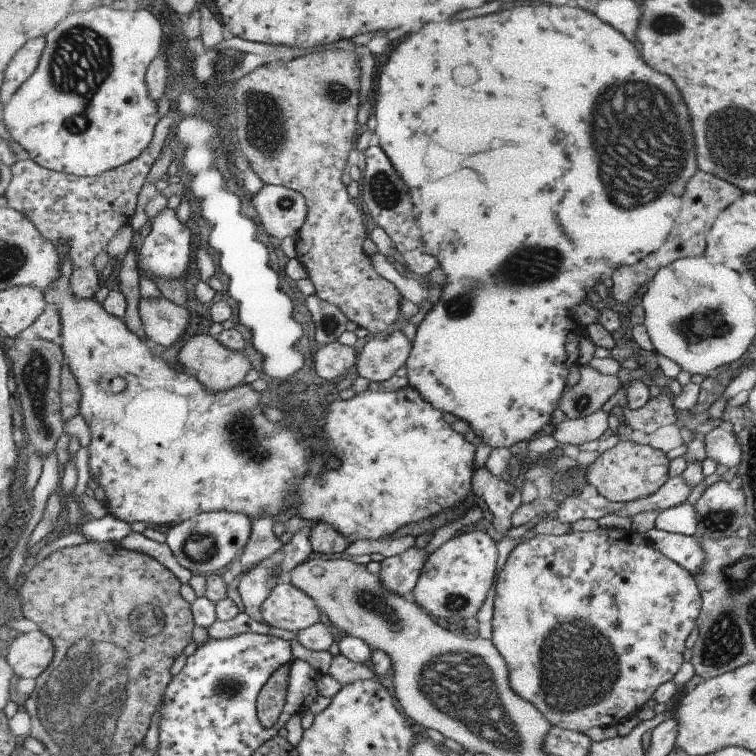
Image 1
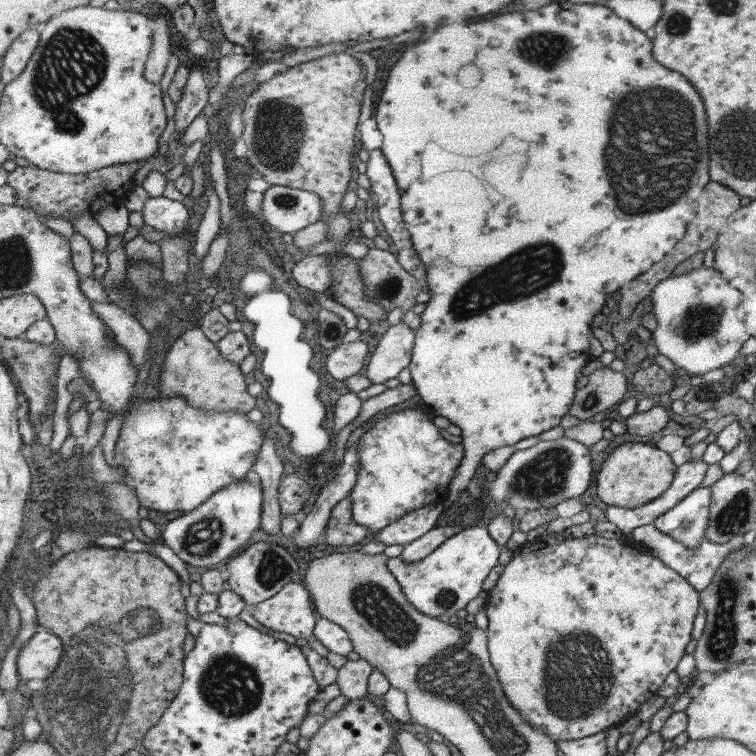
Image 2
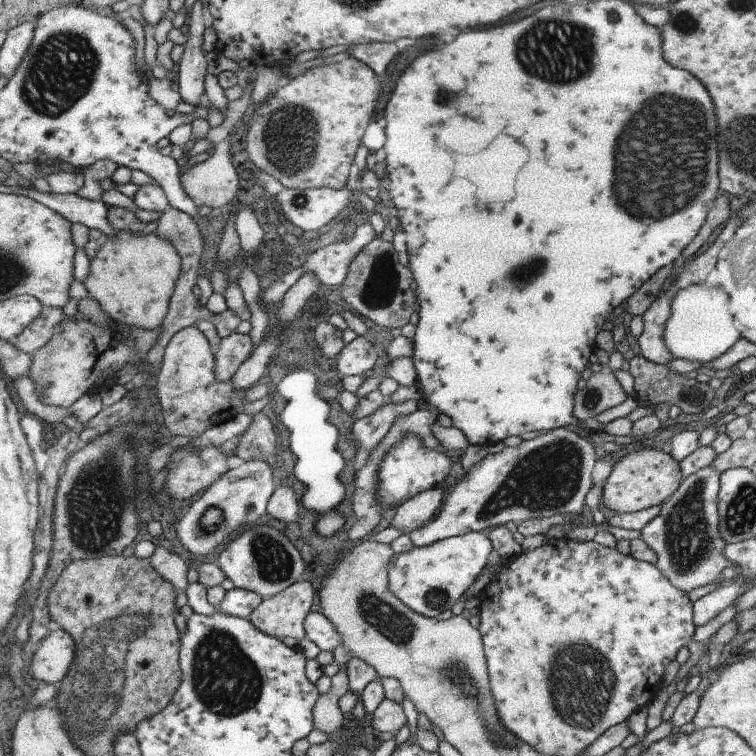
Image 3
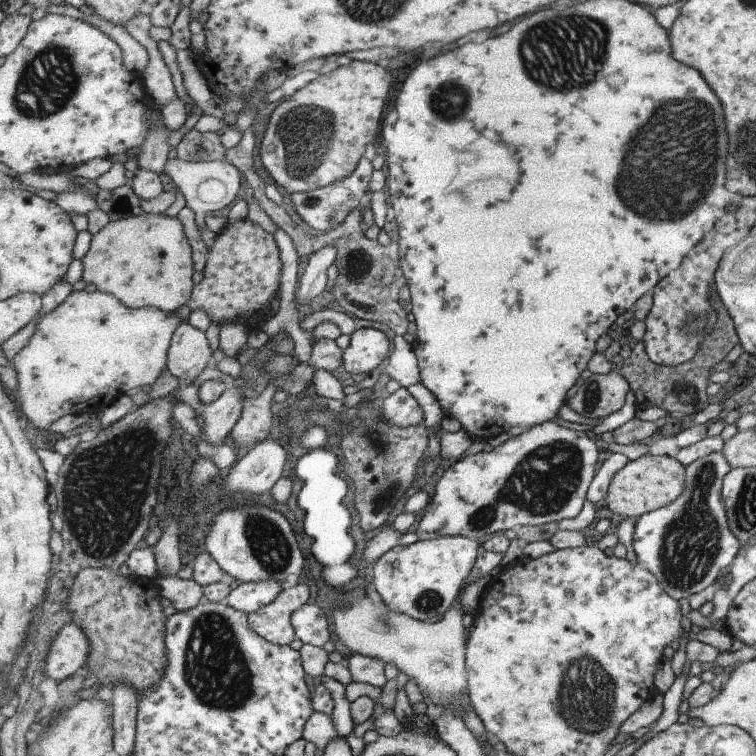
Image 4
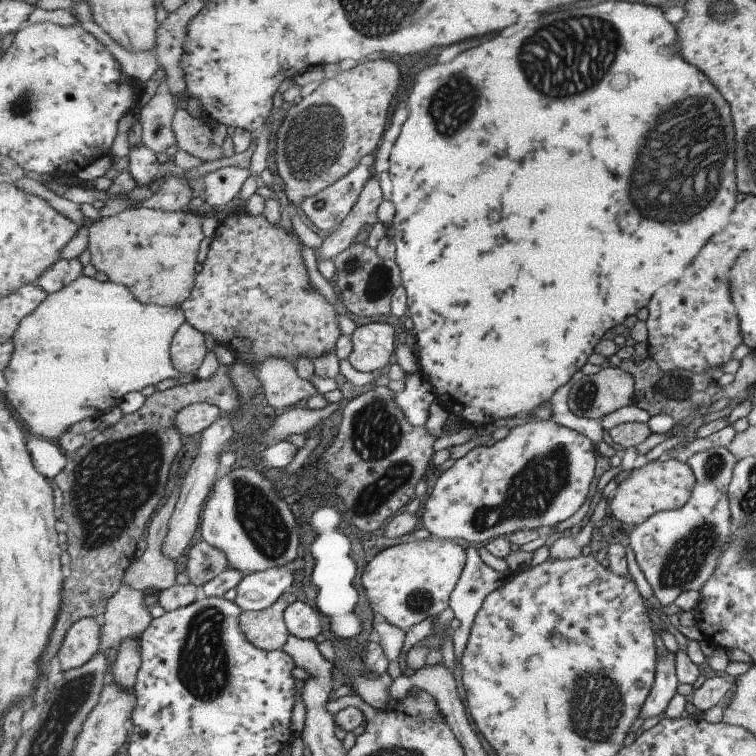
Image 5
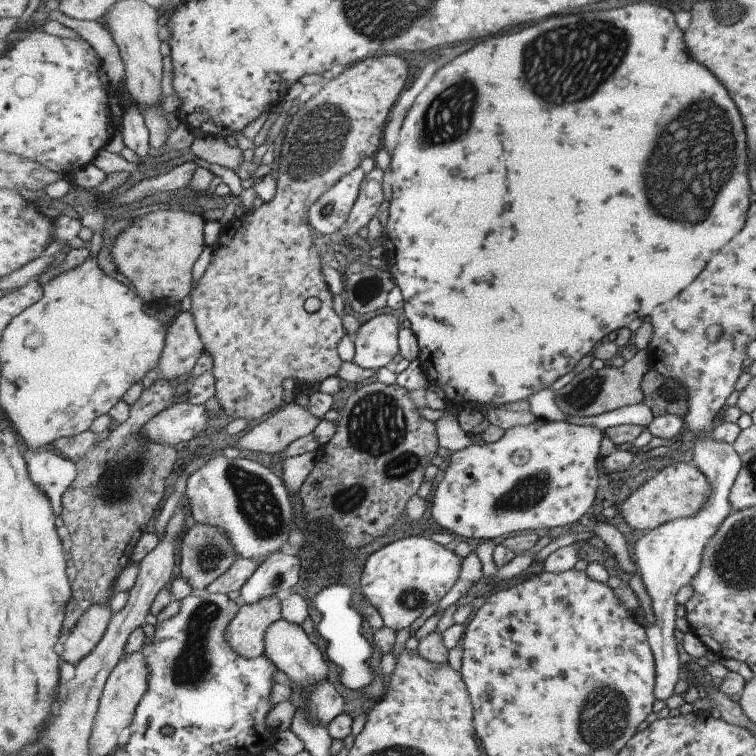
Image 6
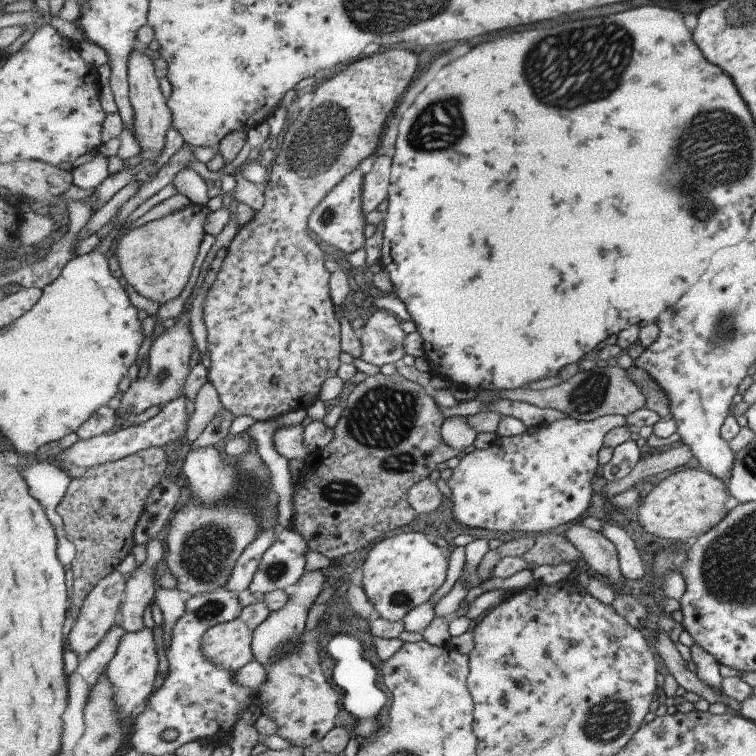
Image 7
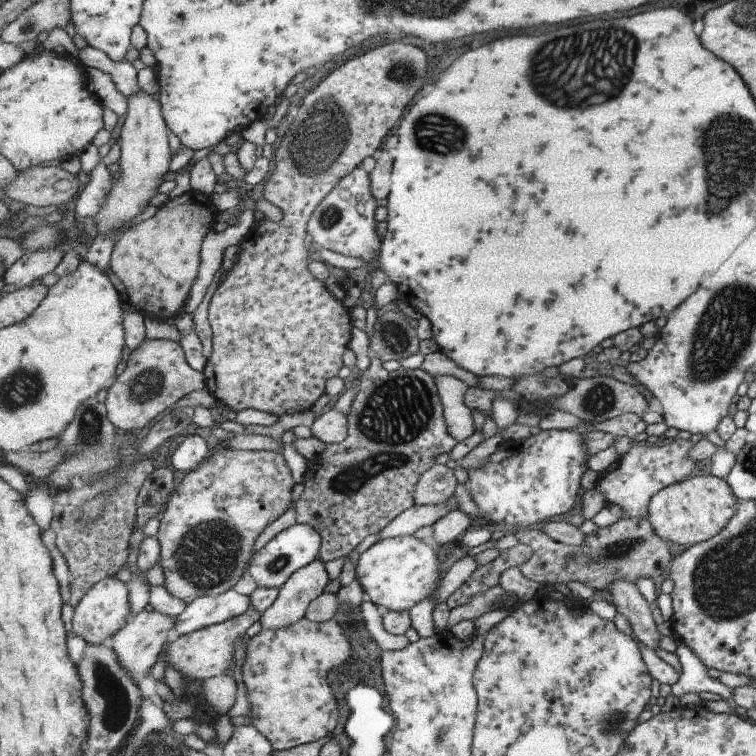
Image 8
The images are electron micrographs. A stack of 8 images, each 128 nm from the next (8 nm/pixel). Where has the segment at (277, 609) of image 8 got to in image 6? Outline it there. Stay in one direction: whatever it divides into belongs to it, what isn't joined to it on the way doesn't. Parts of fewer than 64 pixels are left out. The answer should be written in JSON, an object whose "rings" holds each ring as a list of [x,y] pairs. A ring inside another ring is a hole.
{"rings":[[[285,618],[276,620],[268,628],[267,640],[265,641],[266,657],[269,657],[278,670],[284,672],[289,680],[293,680],[295,687],[303,689],[309,685],[318,685],[329,676],[329,666],[325,660],[325,654],[313,644],[309,634],[301,628],[299,623],[289,622]]]}

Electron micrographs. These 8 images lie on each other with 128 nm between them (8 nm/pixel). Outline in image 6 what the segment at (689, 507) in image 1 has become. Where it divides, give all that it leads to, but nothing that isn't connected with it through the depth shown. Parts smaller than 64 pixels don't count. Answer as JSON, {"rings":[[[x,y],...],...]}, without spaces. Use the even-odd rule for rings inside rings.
{"rings":[[[711,432],[700,434],[690,445],[693,451],[694,464],[706,477],[710,491],[706,503],[693,516],[675,519],[659,528],[647,531],[635,543],[632,559],[641,574],[647,593],[652,601],[655,614],[654,623],[647,626],[652,651],[656,656],[656,698],[670,703],[673,686],[681,677],[681,665],[677,658],[673,630],[675,622],[675,594],[681,586],[689,584],[690,578],[701,565],[701,556],[706,540],[715,532],[718,524],[730,513],[727,507],[728,494],[740,469],[740,455],[733,450],[728,442],[721,442],[712,437]]]}

